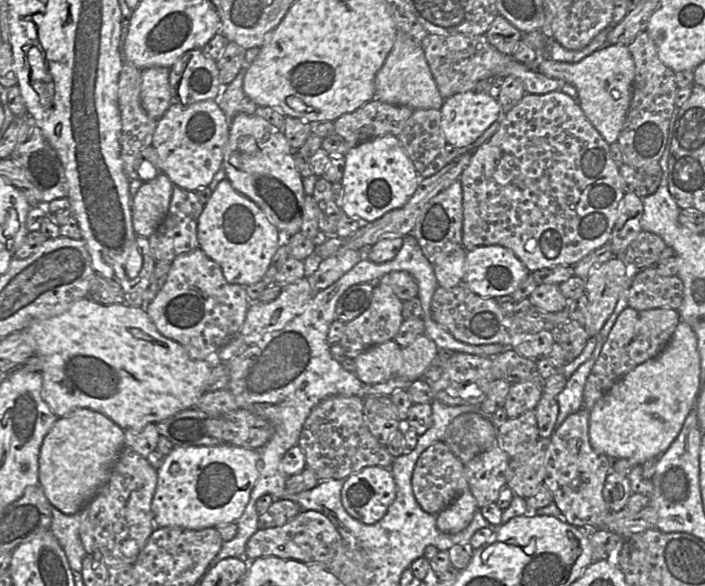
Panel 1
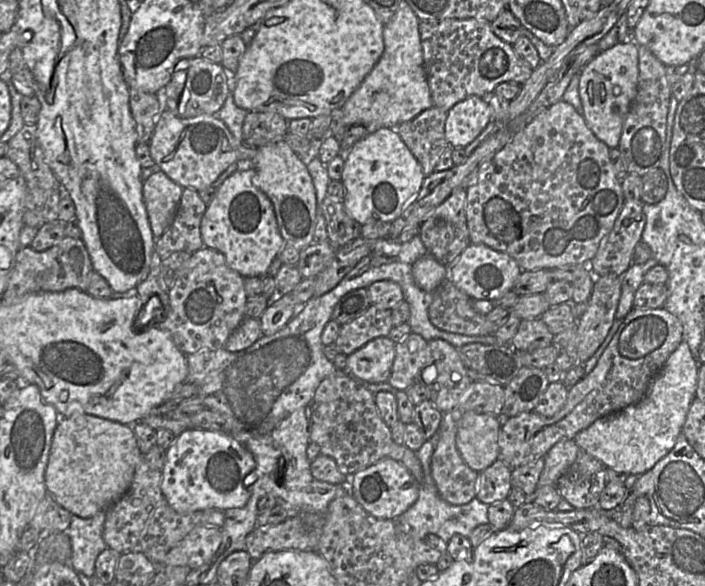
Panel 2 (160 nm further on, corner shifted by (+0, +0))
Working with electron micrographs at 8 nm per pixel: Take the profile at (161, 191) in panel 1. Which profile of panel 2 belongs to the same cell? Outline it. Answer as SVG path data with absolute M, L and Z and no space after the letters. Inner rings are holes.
M161 170L142 182L143 201L155 239L160 238L172 223L182 191L183 188Z

